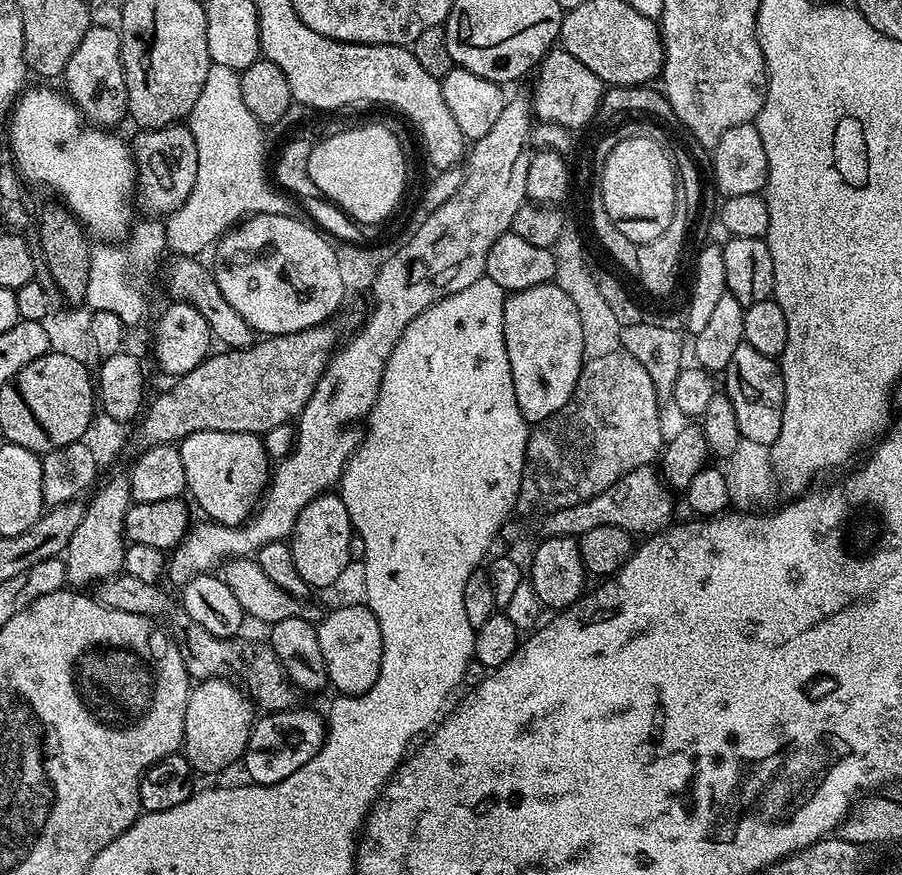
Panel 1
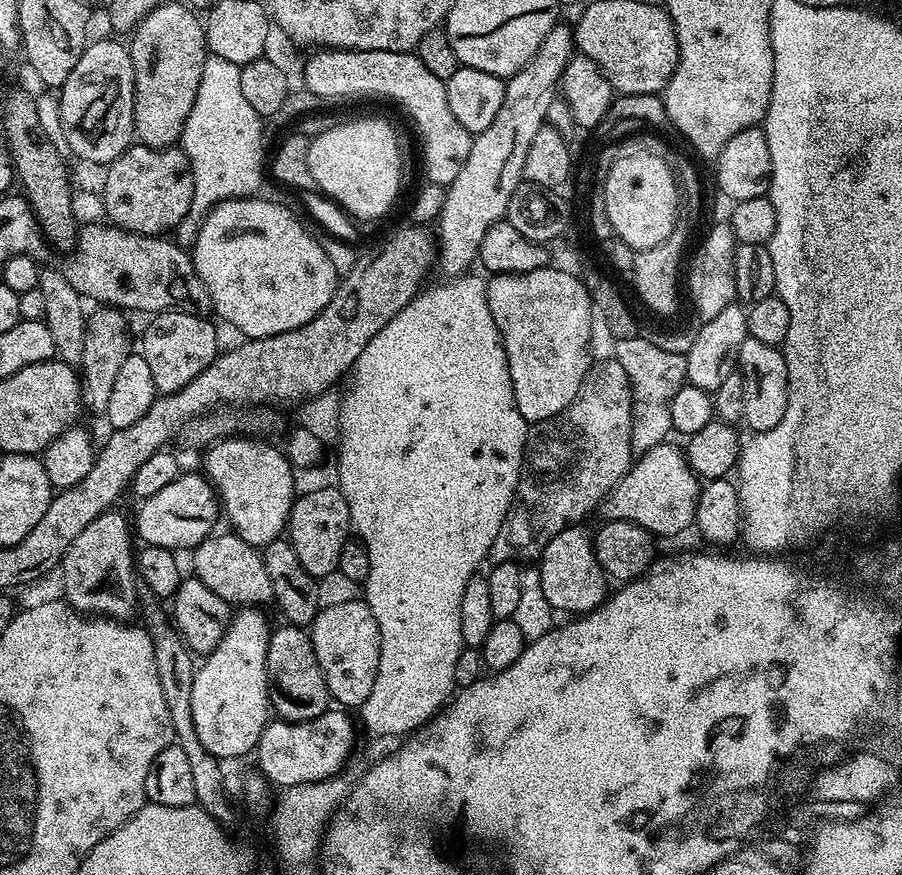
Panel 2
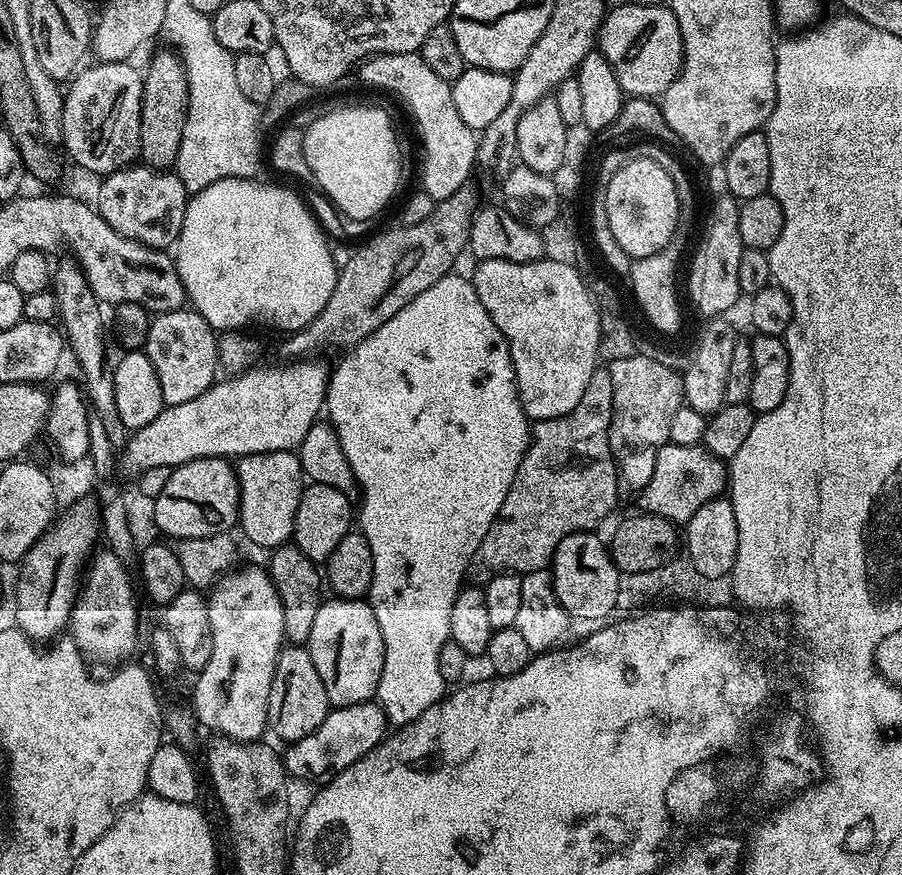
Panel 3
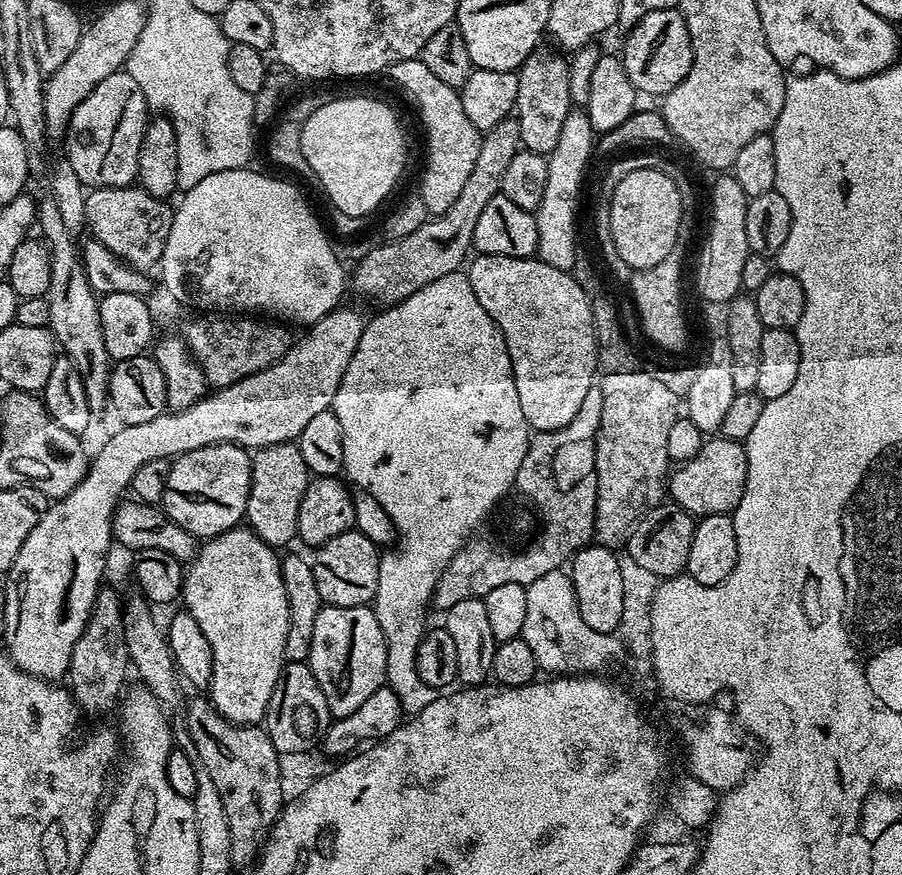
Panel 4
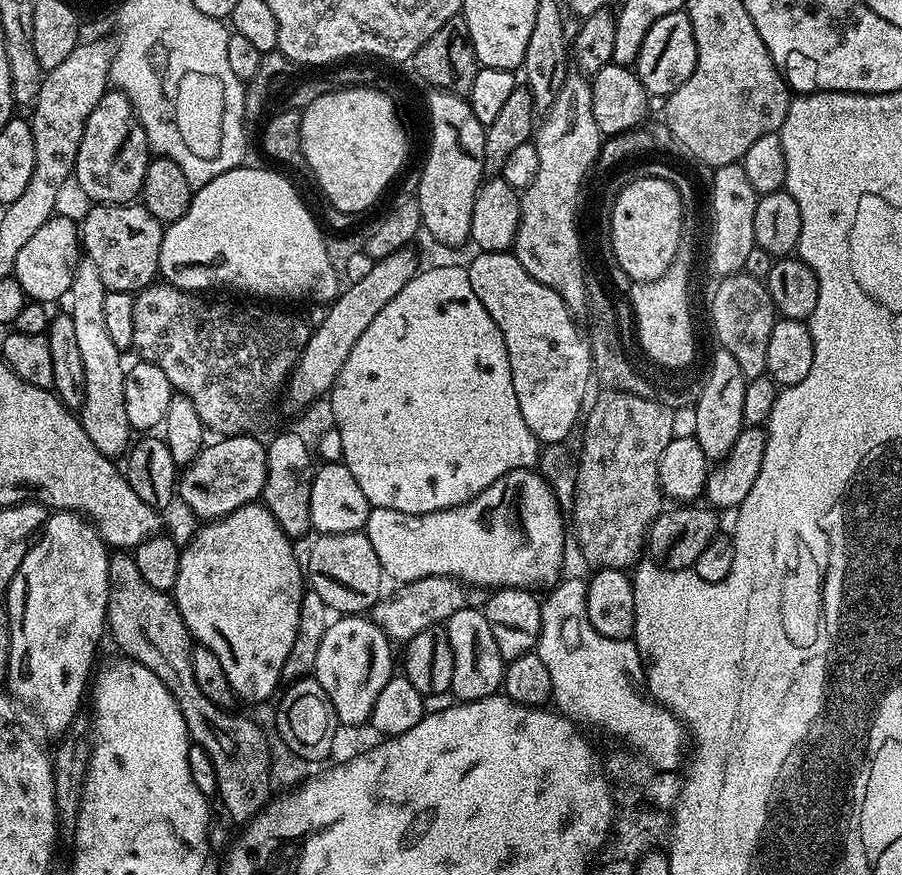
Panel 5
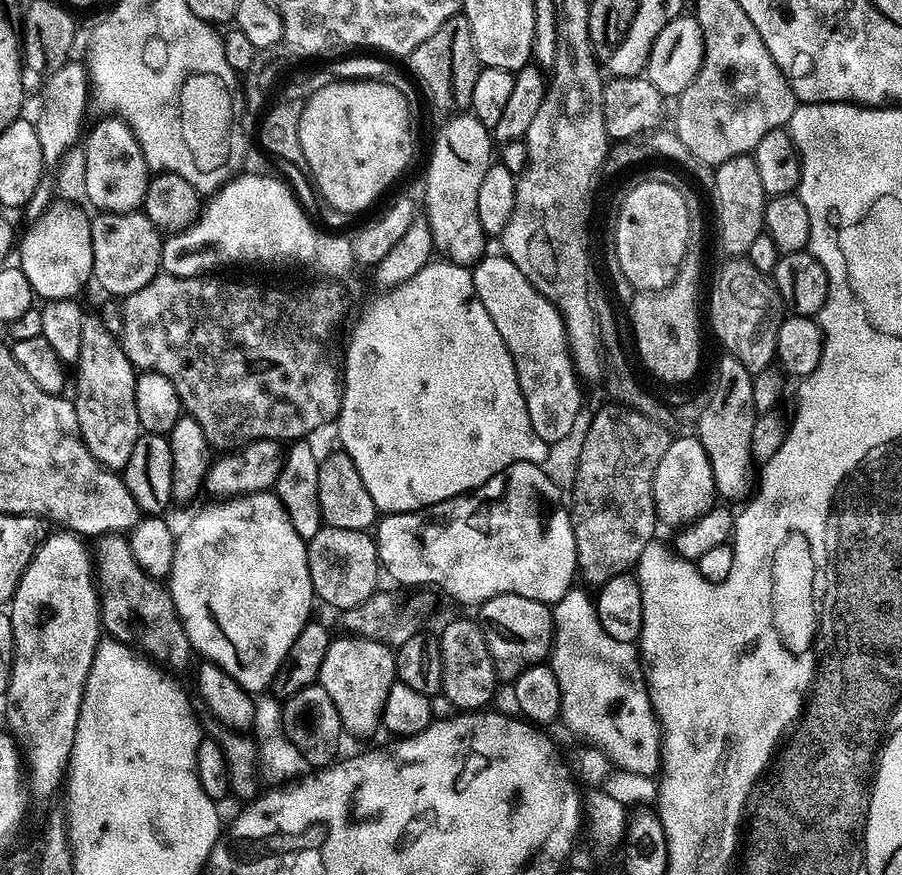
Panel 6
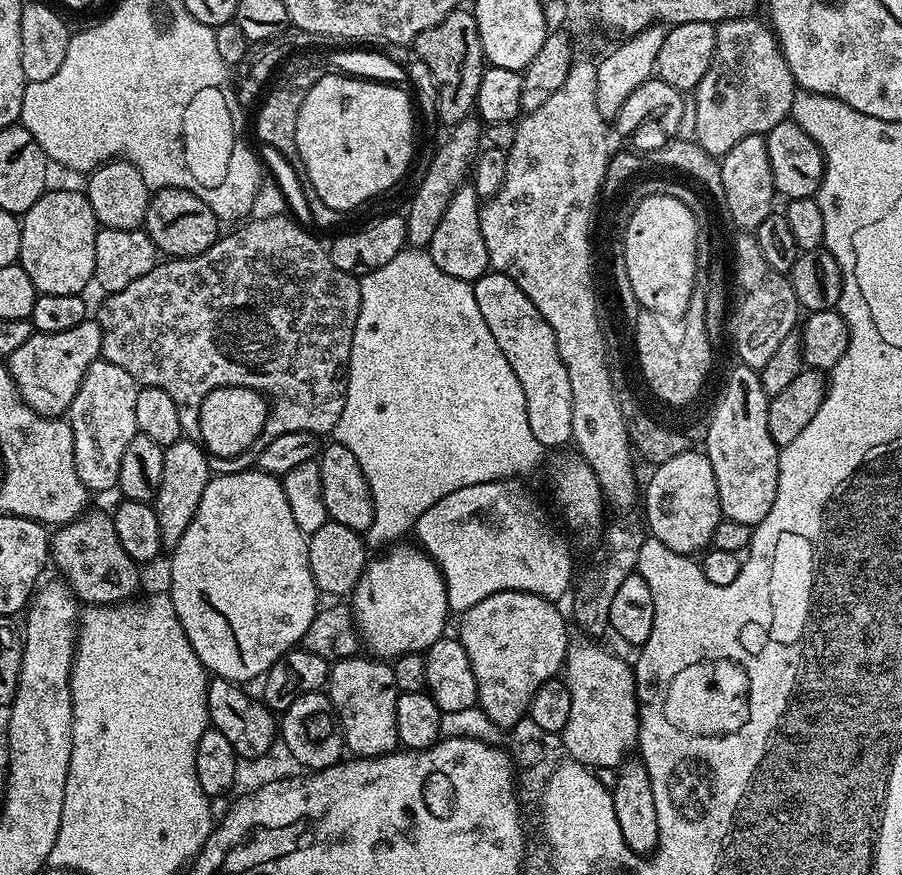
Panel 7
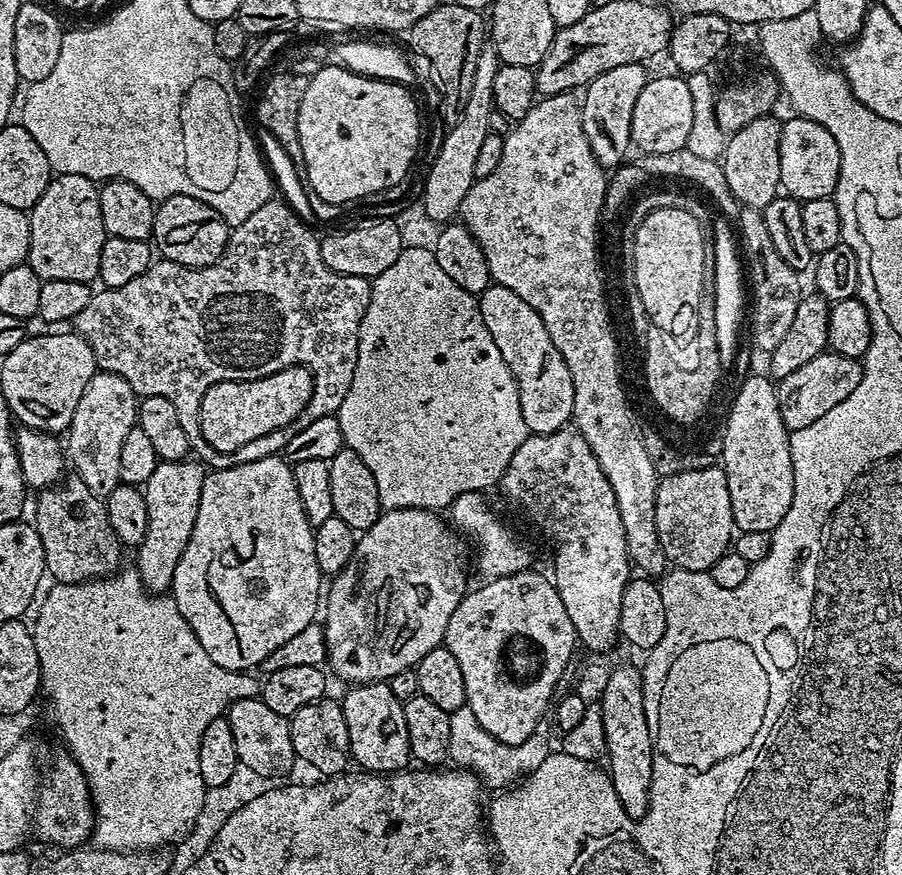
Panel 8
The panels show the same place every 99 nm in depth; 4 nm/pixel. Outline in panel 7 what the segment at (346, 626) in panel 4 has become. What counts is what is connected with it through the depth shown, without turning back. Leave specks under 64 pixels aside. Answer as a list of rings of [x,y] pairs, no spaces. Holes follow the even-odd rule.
[[[357,654],[355,656],[347,656],[345,660],[337,660],[328,669],[326,694],[331,698],[336,717],[340,720],[340,728],[344,732],[344,743],[347,751],[353,757],[385,756],[387,752],[391,752],[397,747],[394,710],[396,709],[398,693],[391,663],[385,662],[380,658],[373,658],[368,654]]]

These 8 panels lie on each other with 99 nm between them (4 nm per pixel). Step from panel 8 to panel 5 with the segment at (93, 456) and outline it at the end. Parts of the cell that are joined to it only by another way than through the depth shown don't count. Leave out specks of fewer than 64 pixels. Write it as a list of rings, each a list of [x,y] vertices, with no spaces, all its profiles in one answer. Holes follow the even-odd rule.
[[[81,258],[76,263],[72,285],[68,288],[67,299],[72,300],[70,315],[78,337],[78,351],[82,354],[84,371],[84,404],[78,410],[78,419],[86,430],[86,438],[98,446],[100,453],[109,458],[123,457],[130,447],[128,435],[134,429],[128,425],[124,398],[124,373],[126,364],[120,361],[120,348],[114,337],[108,333],[108,308],[104,305],[106,289],[94,262]]]

